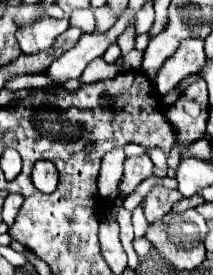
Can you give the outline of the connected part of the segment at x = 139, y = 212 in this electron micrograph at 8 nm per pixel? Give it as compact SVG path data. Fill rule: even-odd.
M139 205L132 212L132 223L133 223L135 238L143 237L149 227L149 224L145 218L144 209L142 205Z

